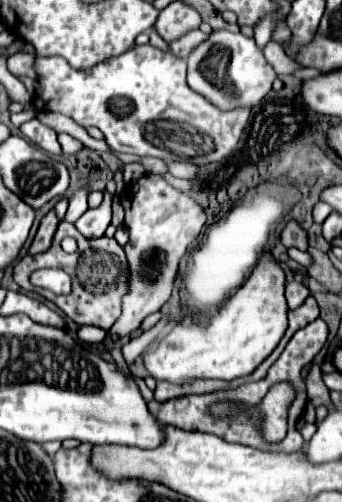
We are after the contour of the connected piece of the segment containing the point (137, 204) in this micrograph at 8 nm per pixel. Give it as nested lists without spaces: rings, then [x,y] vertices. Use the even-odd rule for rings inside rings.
[[[143,175],[131,189],[127,189],[131,201],[125,207],[125,227],[129,229],[129,245],[131,255],[129,267],[129,295],[123,299],[123,315],[115,321],[115,325],[109,329],[111,335],[125,337],[139,329],[141,321],[149,315],[161,309],[163,303],[169,301],[173,291],[173,281],[177,275],[179,259],[185,255],[187,247],[197,239],[201,233],[201,227],[205,225],[205,213],[203,209],[187,195],[177,189],[173,189],[161,175]]]

